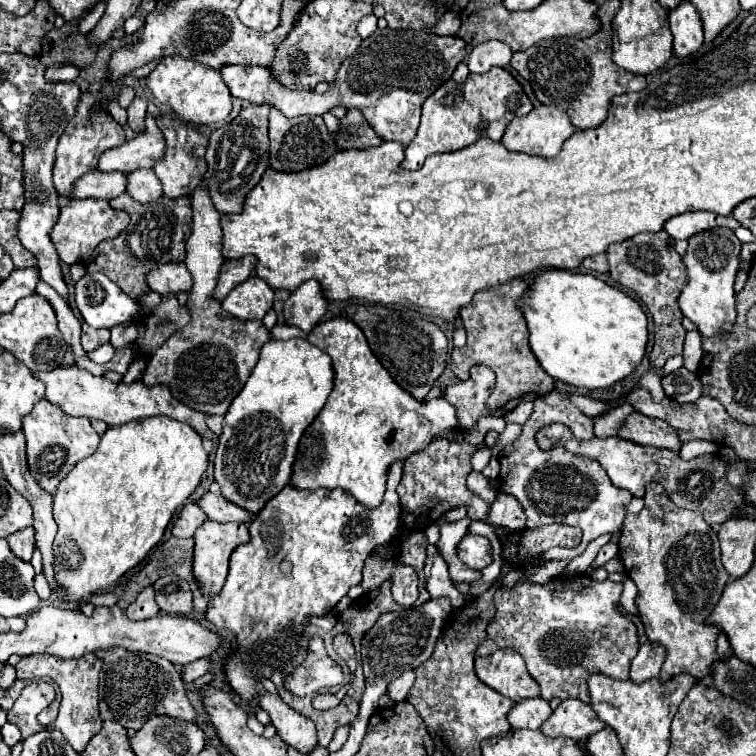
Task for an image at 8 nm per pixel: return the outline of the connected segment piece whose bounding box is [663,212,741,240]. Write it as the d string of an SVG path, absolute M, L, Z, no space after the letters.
M685 212L679 216L673 216L665 222L665 232L675 238L675 240L687 240L695 232L703 232L713 226L723 226L723 228L739 228L741 224L733 216L719 216L713 212Z

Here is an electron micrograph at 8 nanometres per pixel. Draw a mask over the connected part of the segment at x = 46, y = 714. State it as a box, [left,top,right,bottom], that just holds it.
[38,683,61,726]

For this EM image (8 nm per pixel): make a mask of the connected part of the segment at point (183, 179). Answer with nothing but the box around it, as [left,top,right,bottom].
[153,116,207,198]

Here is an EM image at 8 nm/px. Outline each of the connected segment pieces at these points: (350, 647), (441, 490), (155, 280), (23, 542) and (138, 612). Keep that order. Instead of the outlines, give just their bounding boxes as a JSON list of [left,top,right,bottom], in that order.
[[333,634,357,672],[397,436,489,536],[147,262,191,294],[7,526,35,562],[125,588,159,618]]

